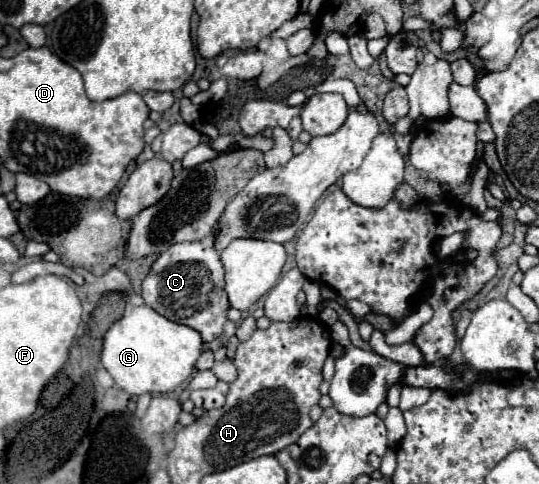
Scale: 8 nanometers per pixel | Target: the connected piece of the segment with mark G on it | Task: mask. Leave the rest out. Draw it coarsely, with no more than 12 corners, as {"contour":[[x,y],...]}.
{"contour":[[147,304],[107,330],[101,362],[129,394],[167,394],[203,340]]}

